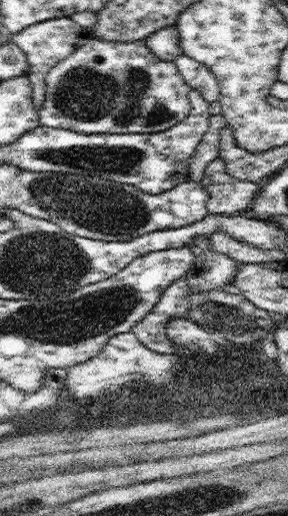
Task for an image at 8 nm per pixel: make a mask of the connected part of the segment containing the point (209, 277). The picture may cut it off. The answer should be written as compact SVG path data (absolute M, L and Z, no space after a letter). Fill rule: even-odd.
M198 235L189 247L194 255L194 265L184 276L191 292L200 294L231 286L237 273L236 261L228 255L213 251L211 244L212 239L208 235Z

